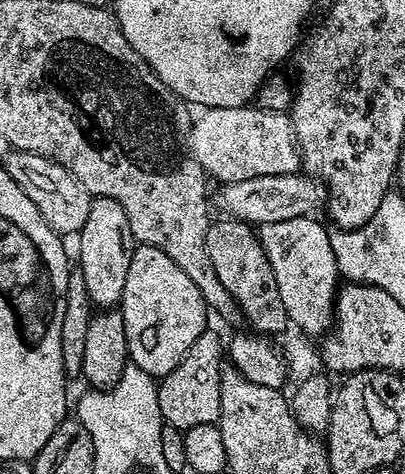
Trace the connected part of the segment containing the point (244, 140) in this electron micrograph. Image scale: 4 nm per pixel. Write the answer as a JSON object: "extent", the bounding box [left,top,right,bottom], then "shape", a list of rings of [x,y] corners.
{"extent":[187,105,301,184],"shape":[[[256,105],[211,107],[192,120],[187,150],[218,184],[247,181],[247,177],[271,177],[279,173],[298,174],[301,156],[293,135],[293,120],[279,111],[264,111]]]}

